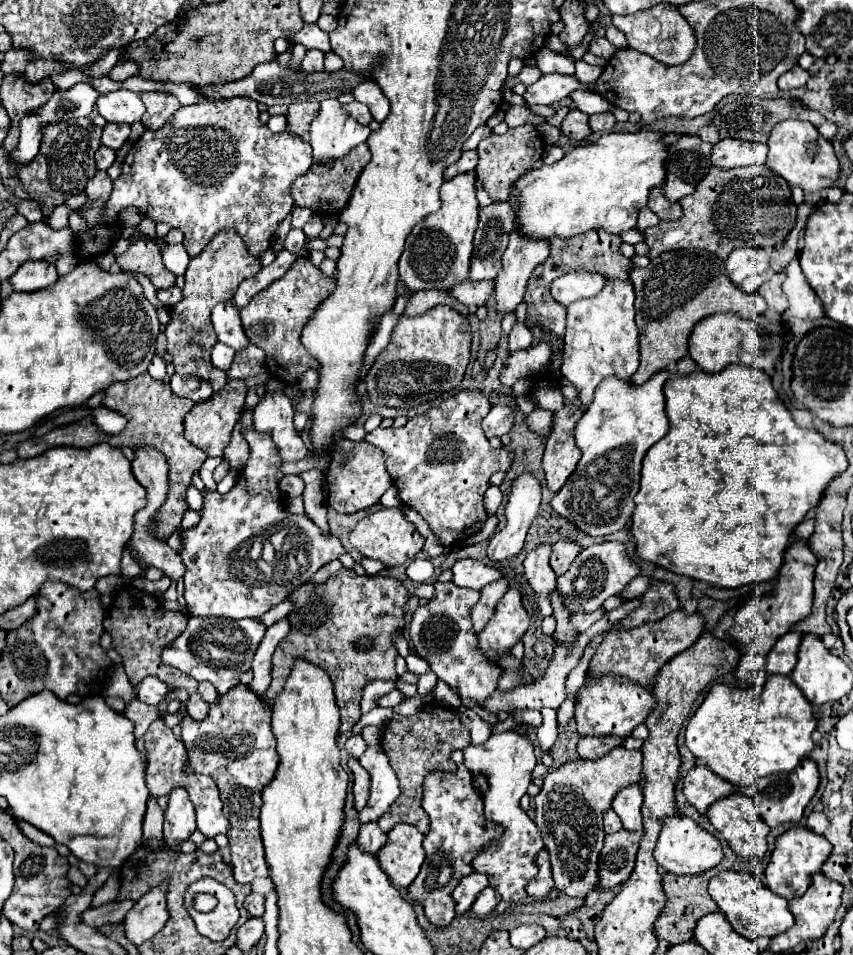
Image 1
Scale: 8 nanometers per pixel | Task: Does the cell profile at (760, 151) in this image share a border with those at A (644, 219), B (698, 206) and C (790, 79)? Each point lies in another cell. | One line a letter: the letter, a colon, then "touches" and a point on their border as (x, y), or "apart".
A: apart
B: touches (737, 166)
C: apart

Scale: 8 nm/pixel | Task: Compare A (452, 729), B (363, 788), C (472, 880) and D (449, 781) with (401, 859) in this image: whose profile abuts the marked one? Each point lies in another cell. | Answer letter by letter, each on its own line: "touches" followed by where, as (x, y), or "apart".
A: touches (408, 824)
B: apart
C: apart
D: touches (421, 864)

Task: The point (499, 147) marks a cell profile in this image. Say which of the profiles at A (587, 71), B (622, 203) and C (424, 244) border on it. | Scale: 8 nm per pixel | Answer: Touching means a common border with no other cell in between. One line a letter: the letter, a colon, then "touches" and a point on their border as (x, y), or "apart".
A: apart
B: touches (517, 180)
C: touches (476, 178)

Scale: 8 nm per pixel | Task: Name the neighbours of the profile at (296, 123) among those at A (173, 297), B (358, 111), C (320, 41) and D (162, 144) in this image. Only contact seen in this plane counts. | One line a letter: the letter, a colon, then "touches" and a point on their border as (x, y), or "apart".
A: apart
B: apart
C: apart
D: touches (293, 134)

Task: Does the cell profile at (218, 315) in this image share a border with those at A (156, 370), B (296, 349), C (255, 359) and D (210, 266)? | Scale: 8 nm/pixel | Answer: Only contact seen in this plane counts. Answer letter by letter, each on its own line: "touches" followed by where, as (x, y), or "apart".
A: apart
B: touches (243, 327)
C: touches (243, 348)
D: touches (211, 320)

